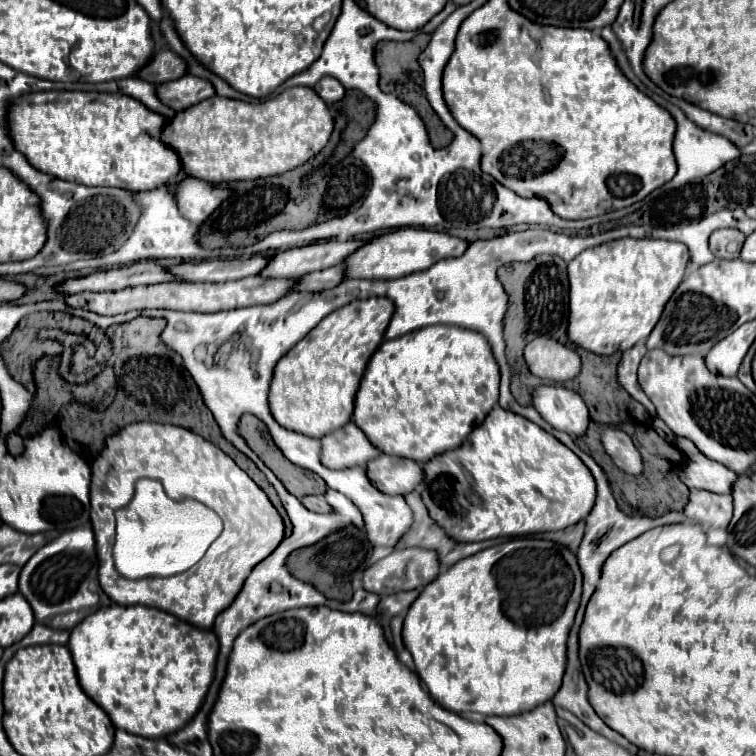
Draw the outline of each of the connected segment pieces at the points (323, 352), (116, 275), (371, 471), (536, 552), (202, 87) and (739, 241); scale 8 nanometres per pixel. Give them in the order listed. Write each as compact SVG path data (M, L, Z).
M389 298L355 300L331 312L297 346L293 346L289 354L277 362L271 382L269 406L275 420L285 428L311 438L323 438L345 426L353 416L355 394L365 368L383 342L393 310L395 304Z
M137 262L137 264L125 266L125 268L101 270L101 272L89 274L85 278L73 278L73 280L57 284L57 288L63 294L77 294L77 292L85 292L85 290L105 292L105 290L161 284L161 282L183 282L183 280L173 276L167 268L163 268L155 262Z
M381 454L377 460L367 464L369 480L385 494L409 494L421 484L423 466L415 460Z
M515 538L515 540L509 540L501 546L481 550L481 552L457 562L447 572L441 572L429 586L425 586L421 596L411 604L411 608L405 616L405 622L403 622L403 640L405 640L405 646L409 648L409 652L413 654L419 678L427 684L431 696L443 708L453 710L457 714L479 712L479 714L487 714L487 716L491 716L491 714L513 716L513 714L519 714L519 712L533 710L537 704L549 702L555 696L555 692L561 688L561 680L563 680L563 674L565 674L567 638L569 638L569 630L575 622L575 614L579 610L581 584L583 584L583 576L581 576L575 552L567 550L561 544L555 544L555 542L549 542L549 540L539 540L539 538Z
M187 74L179 80L157 86L157 94L159 94L161 102L165 102L173 110L181 112L193 104L199 104L201 100L215 96L215 88L209 80Z
M725 228L725 230L717 230L711 234L709 248L717 258L733 260L733 258L739 258L743 242L745 242L743 232L733 230L733 228Z

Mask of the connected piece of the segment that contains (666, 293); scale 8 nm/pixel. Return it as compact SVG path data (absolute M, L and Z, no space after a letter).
M653 238L611 240L581 252L575 260L569 262L569 340L585 350L607 356L625 352L639 340L647 340L649 332L653 332L653 328L657 326L657 320L661 318L669 296L673 296L673 292L681 284L687 264L689 248L685 244Z

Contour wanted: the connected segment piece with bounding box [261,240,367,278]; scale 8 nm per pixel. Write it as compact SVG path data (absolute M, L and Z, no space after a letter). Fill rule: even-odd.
M327 240L327 242L315 242L309 246L293 248L279 252L269 266L261 272L261 276L267 278L295 278L305 276L307 272L325 270L337 264L343 264L347 256L353 254L353 250L365 246L367 240Z

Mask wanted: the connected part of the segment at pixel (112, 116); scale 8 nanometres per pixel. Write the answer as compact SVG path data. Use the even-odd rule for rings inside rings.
M79 90L25 94L15 102L11 102L9 110L9 128L13 128L11 130L13 144L19 152L27 156L29 164L33 164L37 170L53 174L67 182L77 182L85 186L111 186L131 192L147 192L165 186L171 180L171 176L183 170L177 152L171 150L161 140L165 122L169 122L165 116L149 110L145 104L133 100L131 96L79 92Z

